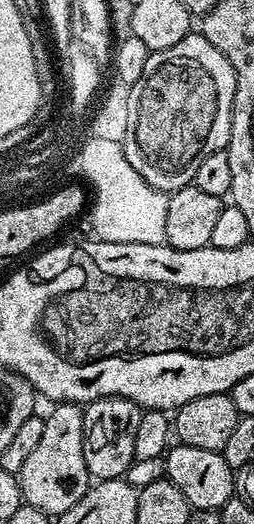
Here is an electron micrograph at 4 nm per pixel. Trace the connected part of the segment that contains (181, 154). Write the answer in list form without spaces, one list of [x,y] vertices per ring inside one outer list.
[[[192,31],[188,37],[181,39],[181,43],[169,47],[165,51],[157,51],[151,53],[145,63],[145,71],[141,71],[141,79],[137,79],[137,83],[133,83],[129,87],[128,95],[125,97],[125,136],[122,138],[121,144],[125,151],[125,159],[129,159],[129,164],[133,166],[133,171],[137,171],[137,175],[141,175],[141,179],[145,179],[145,183],[149,183],[154,189],[168,195],[176,193],[181,187],[192,184],[197,175],[197,167],[201,167],[205,155],[213,155],[213,151],[221,151],[227,148],[229,143],[229,135],[231,134],[231,124],[233,123],[233,95],[235,94],[235,72],[229,63],[229,59],[225,59],[225,55],[221,55],[221,51],[217,51],[217,47],[213,47],[213,43],[209,43],[209,39],[205,39],[198,32]]]

